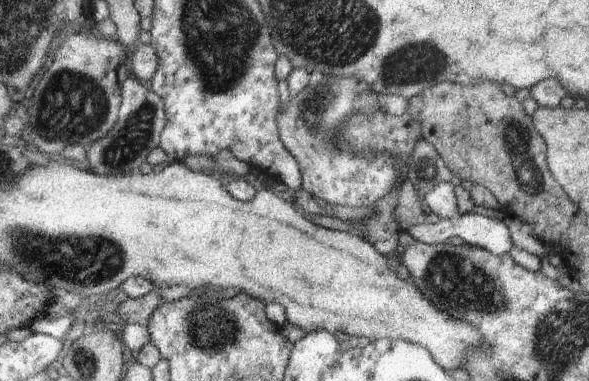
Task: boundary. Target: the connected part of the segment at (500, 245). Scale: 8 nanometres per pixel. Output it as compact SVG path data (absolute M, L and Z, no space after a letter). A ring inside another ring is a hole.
M477 214L454 215L435 224L415 224L407 232L415 241L427 245L444 244L449 238L461 238L467 245L477 246L491 255L502 256L512 248L507 226L503 222Z

